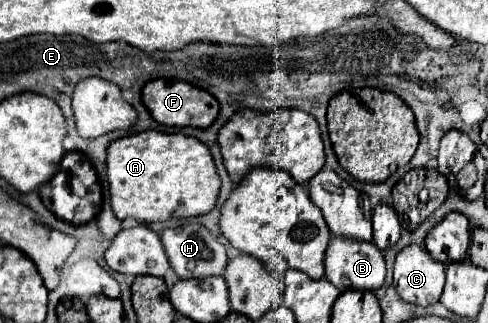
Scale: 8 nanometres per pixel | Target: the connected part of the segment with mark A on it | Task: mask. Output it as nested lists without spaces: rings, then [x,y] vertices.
[[[155,130],[111,142],[107,148],[107,178],[115,216],[119,220],[131,216],[139,224],[203,216],[215,208],[221,188],[213,158],[203,142]]]

